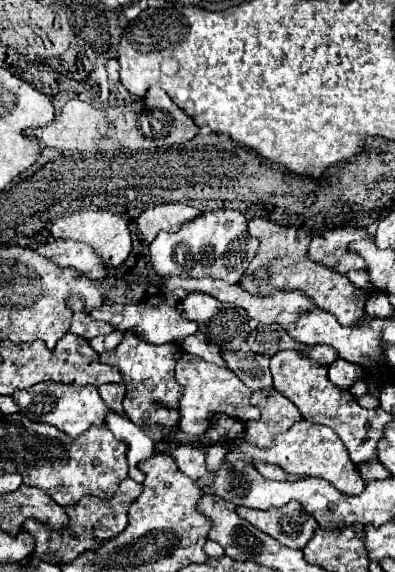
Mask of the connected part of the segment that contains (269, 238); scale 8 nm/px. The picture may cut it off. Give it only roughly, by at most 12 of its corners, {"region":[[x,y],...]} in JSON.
{"region":[[249,223],[261,239],[241,285],[299,289],[341,323],[363,321],[373,291],[309,259],[309,233]]}

